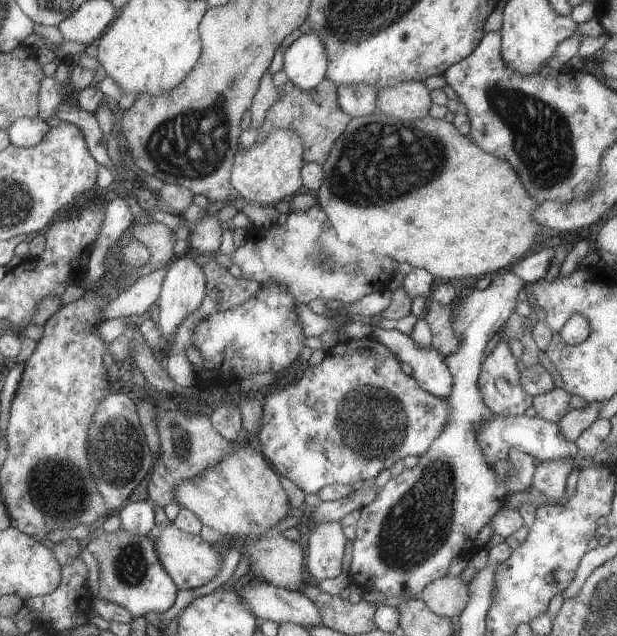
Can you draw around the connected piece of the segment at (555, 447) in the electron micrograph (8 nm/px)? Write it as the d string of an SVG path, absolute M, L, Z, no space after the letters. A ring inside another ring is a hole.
M526 414L520 416L495 416L482 423L477 433L478 444L485 453L486 462L494 472L501 474L501 479L511 480L515 477L515 466L510 460L510 451L518 449L520 452L532 455L540 459L540 462L568 459L573 461L577 455L578 447L567 441L559 429L558 424L552 424L537 416L529 417Z

